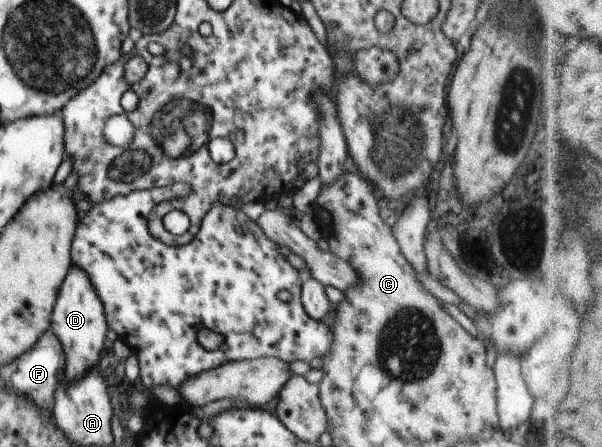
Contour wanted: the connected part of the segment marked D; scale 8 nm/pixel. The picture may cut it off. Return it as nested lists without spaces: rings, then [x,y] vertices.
[[[72,265],[72,268],[67,272],[59,288],[50,320],[50,330],[61,342],[65,352],[66,360],[62,373],[64,379],[72,384],[83,378],[91,370],[91,367],[97,369],[99,355],[105,347],[103,343],[105,343],[105,334],[109,327],[104,305],[88,275],[81,268]]]

